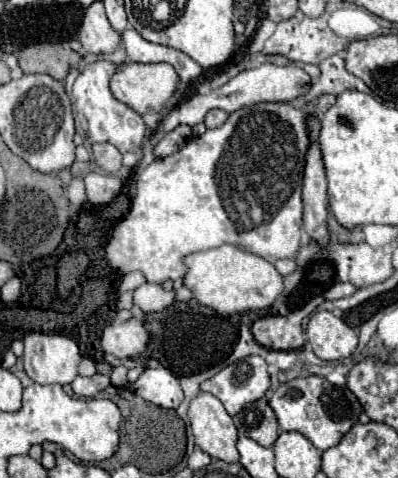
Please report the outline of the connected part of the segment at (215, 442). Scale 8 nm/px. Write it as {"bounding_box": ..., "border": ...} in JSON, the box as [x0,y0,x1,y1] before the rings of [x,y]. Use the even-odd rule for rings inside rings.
{"bounding_box":[189,392,239,462],"border":[[[201,392],[199,396],[195,396],[189,404],[189,422],[191,422],[193,436],[195,436],[195,444],[203,452],[207,452],[211,458],[219,458],[223,462],[239,462],[239,452],[235,448],[237,428],[235,428],[231,416],[225,412],[219,398],[215,398],[213,394],[207,394],[207,392]]]}

